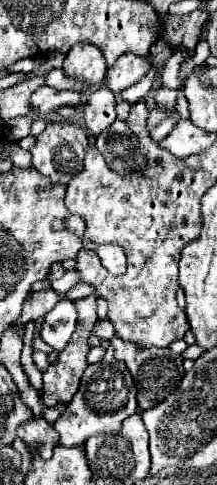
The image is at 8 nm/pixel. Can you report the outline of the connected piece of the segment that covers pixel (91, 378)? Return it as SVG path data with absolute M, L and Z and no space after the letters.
M108 346L104 360L90 364L84 370L78 392L68 404L66 412L54 422L54 430L60 434L60 446L82 446L90 436L100 432L118 432L122 420L136 412L136 386L124 362L114 358L114 348Z

